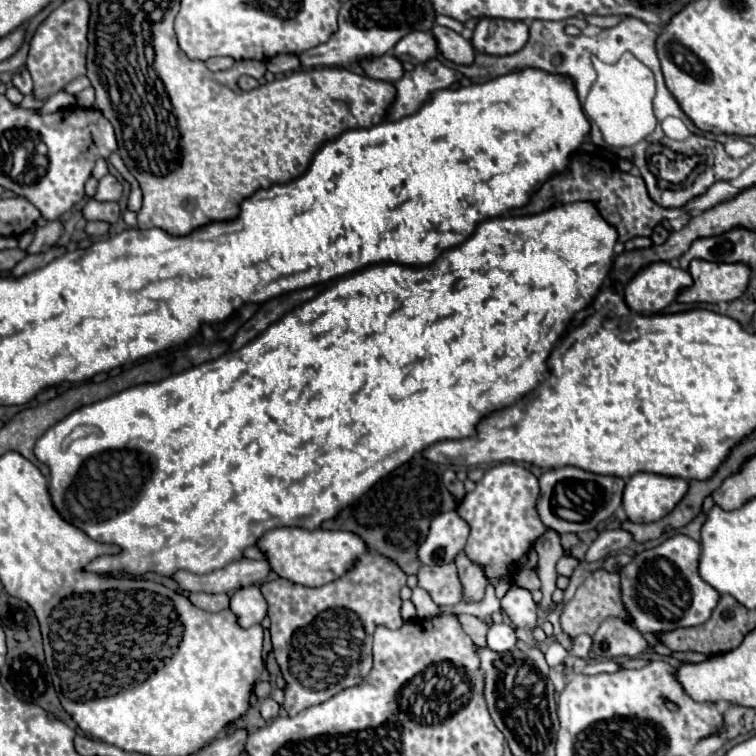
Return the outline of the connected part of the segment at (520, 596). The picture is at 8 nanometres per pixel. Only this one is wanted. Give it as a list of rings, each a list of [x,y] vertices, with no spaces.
[[[510,587],[506,597],[502,599],[502,611],[512,619],[518,629],[534,629],[536,627],[536,603],[526,589]]]

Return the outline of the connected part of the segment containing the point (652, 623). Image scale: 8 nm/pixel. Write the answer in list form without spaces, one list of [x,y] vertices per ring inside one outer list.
[[[674,535],[662,545],[642,551],[622,569],[622,601],[630,613],[632,625],[644,633],[650,645],[658,643],[658,633],[678,627],[694,627],[704,623],[718,605],[720,593],[698,575],[700,543]]]

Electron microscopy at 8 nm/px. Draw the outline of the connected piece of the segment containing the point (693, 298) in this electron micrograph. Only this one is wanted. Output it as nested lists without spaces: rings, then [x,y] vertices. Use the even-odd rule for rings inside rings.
[[[692,261],[690,275],[694,283],[678,293],[680,303],[720,303],[738,299],[750,281],[750,269],[744,265],[716,265],[708,261]]]

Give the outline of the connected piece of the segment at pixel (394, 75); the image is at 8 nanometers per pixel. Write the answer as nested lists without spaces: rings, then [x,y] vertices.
[[[388,53],[376,59],[364,59],[362,67],[368,77],[390,81],[390,83],[396,83],[404,75],[402,63],[394,55],[388,55]]]

